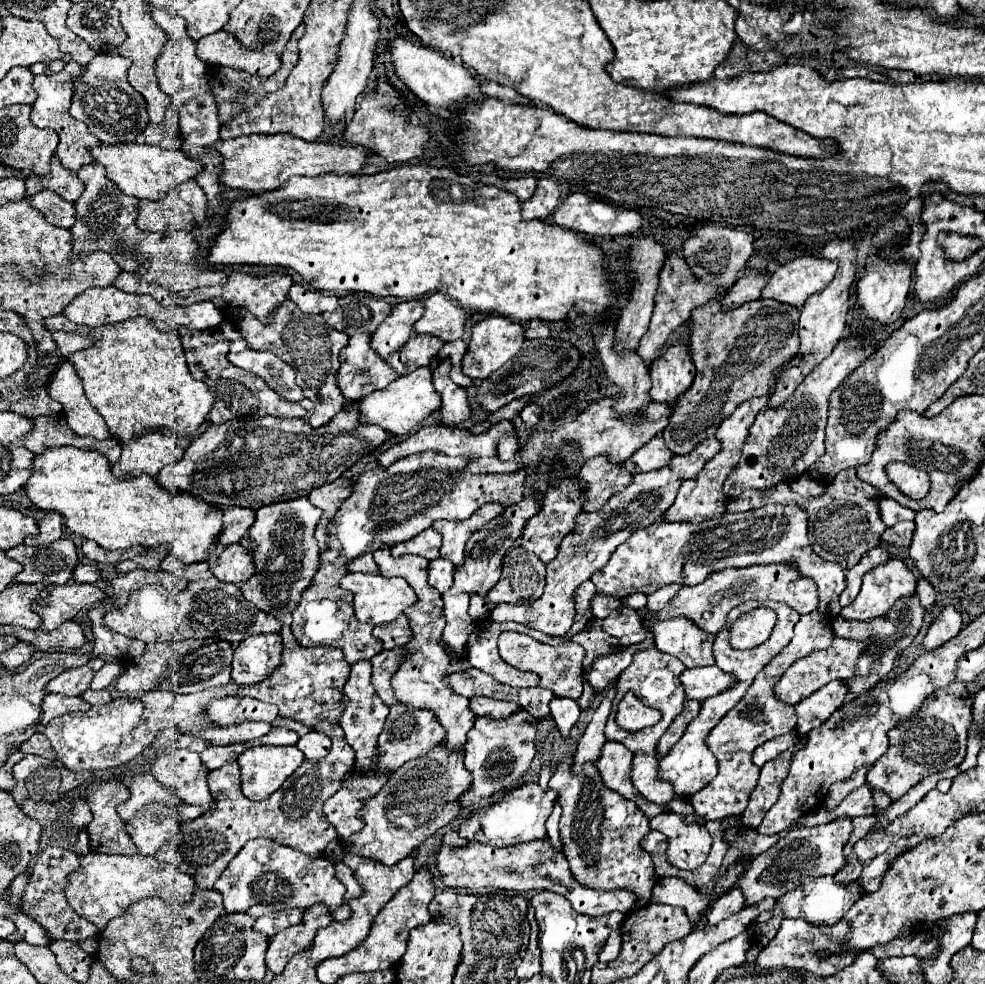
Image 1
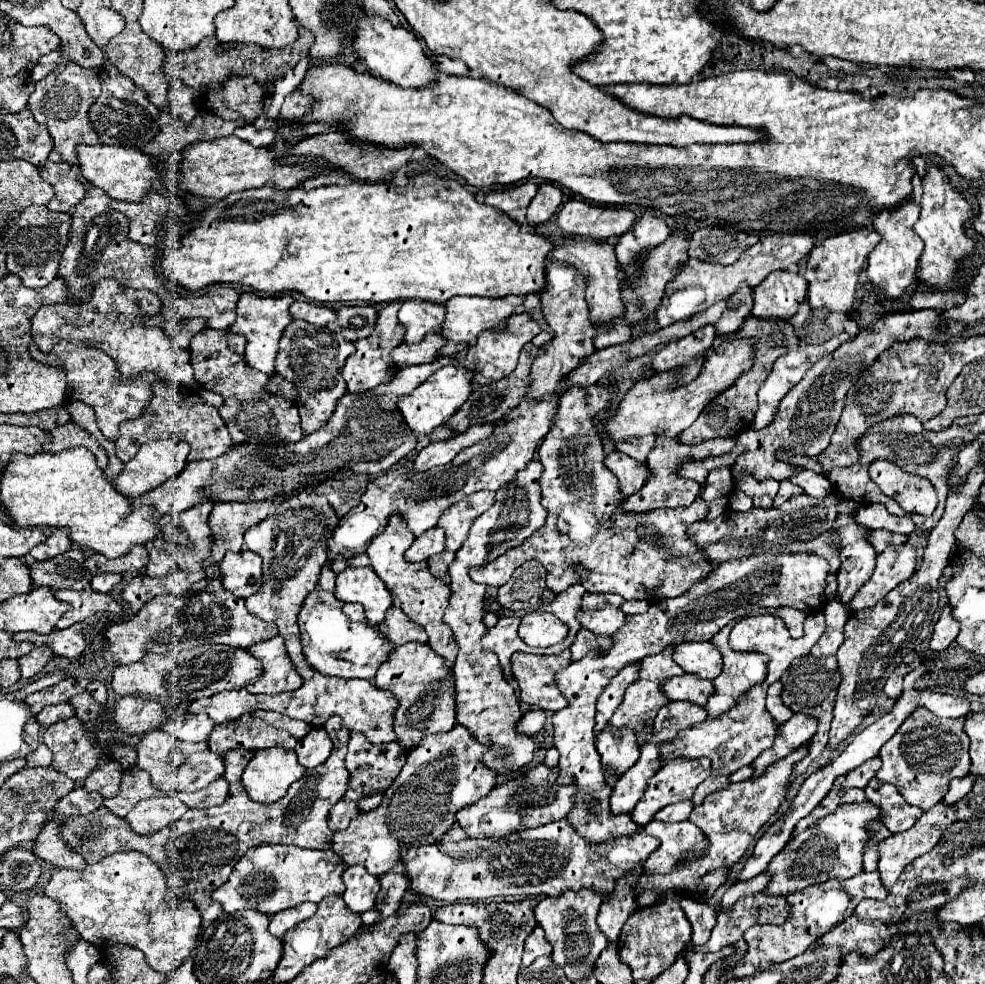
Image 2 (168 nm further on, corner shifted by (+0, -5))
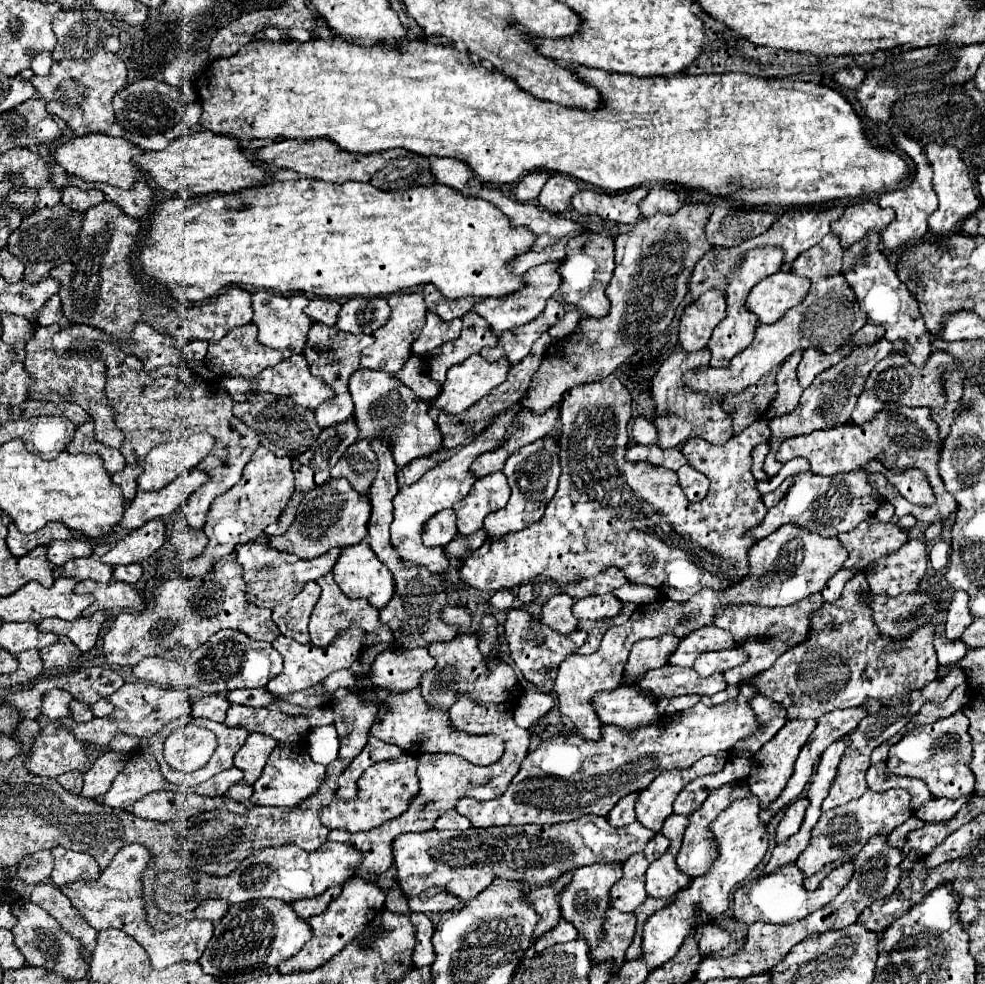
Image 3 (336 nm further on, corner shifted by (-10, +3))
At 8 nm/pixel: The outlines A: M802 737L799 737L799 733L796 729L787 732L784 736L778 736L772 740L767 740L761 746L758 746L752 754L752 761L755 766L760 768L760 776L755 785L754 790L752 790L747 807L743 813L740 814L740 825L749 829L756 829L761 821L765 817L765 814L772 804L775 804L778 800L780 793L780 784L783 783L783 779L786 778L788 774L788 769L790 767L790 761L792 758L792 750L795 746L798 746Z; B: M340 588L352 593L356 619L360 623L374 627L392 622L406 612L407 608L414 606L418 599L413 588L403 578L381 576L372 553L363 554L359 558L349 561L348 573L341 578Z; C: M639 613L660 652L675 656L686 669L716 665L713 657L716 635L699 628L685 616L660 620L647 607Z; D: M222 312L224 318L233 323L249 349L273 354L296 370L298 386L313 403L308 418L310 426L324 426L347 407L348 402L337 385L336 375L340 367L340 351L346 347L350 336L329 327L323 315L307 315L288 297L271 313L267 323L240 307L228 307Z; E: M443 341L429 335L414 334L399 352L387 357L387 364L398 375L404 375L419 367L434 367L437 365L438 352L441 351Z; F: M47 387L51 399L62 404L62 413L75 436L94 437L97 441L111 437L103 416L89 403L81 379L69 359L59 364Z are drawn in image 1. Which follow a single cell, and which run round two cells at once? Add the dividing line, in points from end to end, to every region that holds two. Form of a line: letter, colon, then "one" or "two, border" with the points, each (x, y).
A: two, border (791, 750), (788, 748), (772, 759), (769, 759), (761, 768)
B: two, border (348, 573), (350, 571), (378, 573)
C: one
D: one
E: one
F: one

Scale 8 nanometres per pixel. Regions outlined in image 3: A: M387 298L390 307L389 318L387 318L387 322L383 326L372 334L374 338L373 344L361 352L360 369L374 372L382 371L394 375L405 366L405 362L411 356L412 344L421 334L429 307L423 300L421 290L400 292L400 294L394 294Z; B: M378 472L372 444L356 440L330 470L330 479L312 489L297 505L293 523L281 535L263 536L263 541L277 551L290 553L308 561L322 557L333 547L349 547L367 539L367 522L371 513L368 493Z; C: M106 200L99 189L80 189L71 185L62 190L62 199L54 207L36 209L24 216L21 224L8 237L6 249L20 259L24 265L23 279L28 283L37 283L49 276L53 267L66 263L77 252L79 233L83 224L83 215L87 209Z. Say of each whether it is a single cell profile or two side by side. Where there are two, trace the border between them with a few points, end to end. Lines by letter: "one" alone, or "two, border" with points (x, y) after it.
A: one
B: two, border (330, 478), (343, 477), (354, 490), (367, 495)
C: two, border (60, 202), (67, 207), (84, 213)

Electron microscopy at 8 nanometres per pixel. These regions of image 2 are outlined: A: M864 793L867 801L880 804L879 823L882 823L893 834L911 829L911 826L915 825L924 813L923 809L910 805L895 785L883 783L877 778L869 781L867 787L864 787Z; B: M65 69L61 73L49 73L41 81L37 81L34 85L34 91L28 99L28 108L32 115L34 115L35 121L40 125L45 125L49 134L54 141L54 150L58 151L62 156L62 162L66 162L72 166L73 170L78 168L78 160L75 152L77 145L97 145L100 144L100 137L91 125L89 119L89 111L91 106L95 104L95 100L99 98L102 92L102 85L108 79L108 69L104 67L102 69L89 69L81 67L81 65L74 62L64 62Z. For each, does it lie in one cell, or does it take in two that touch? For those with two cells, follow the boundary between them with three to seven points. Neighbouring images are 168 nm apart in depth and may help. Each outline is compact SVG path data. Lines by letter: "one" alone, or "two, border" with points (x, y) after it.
A: one
B: one

